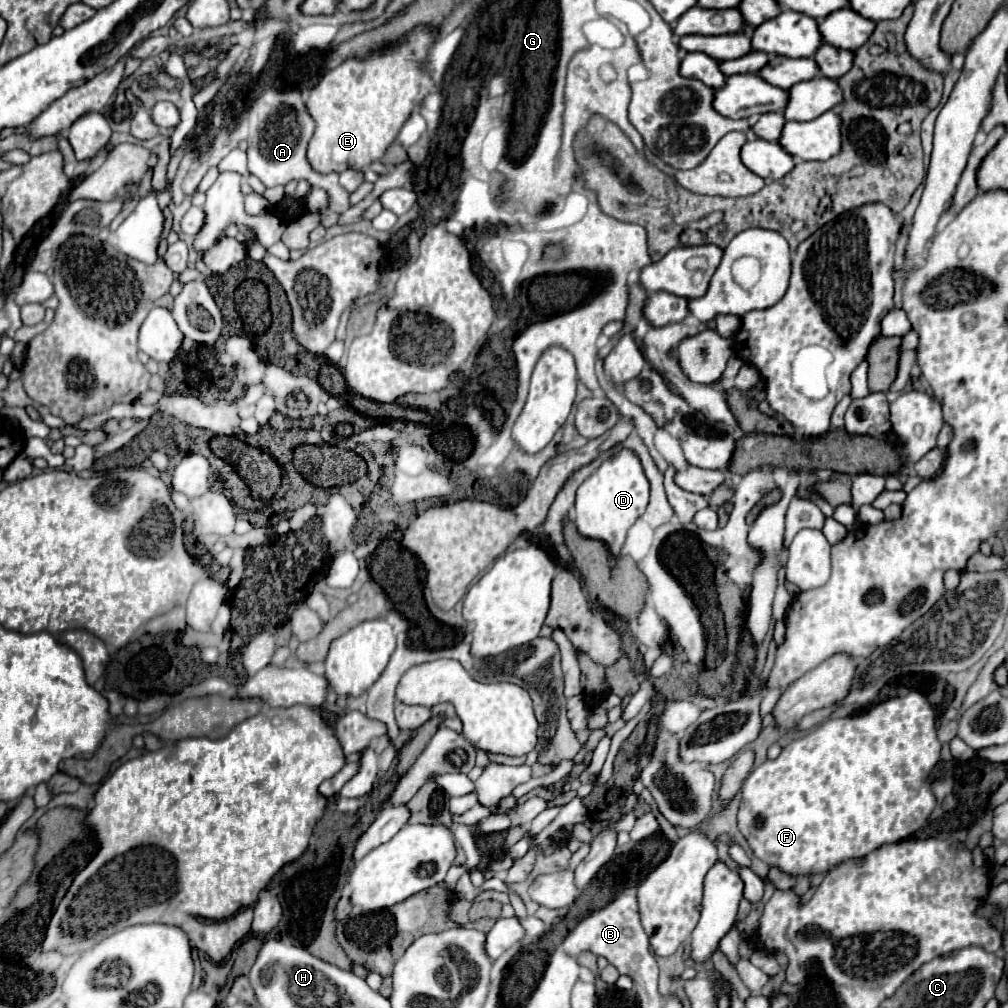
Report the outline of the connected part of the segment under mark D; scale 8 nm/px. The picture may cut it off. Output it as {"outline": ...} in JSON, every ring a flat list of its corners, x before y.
{"outline":[[619,449,605,461,579,489,575,499,575,527,585,539,603,541,611,557,621,555,627,531,643,515,649,499,649,481,641,469,637,455,629,449]]}

